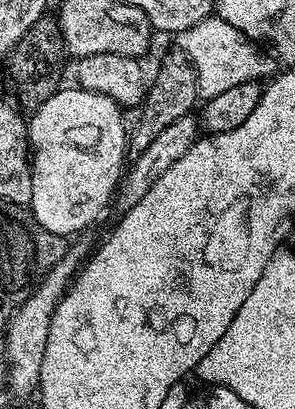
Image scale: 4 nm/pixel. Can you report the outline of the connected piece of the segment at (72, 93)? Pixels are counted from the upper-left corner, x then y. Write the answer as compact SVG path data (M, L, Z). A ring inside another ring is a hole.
M79 86L61 87L53 96L31 113L28 125L30 163L32 165L32 217L46 230L65 238L71 232L88 228L100 216L104 207L109 207L115 197L120 177L126 168L126 130L120 121L121 105L115 104L97 92Z

